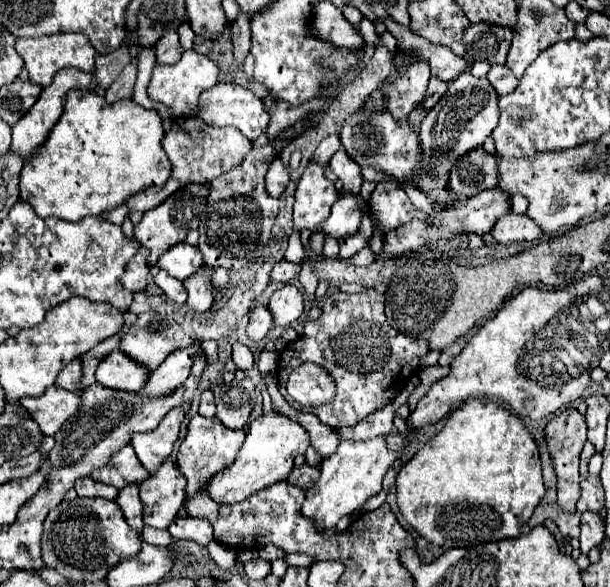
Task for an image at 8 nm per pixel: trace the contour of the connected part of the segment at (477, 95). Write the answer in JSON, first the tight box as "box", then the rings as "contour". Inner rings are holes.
{"box":[417,73,499,201],"contour":[[[463,73],[457,81],[449,83],[447,93],[435,103],[435,107],[427,113],[421,123],[421,147],[423,147],[423,165],[417,171],[417,181],[425,181],[423,193],[433,193],[431,201],[445,201],[445,193],[449,193],[449,169],[457,157],[469,153],[469,149],[477,149],[497,127],[499,107],[497,93],[487,79],[477,79],[471,73]]]}

